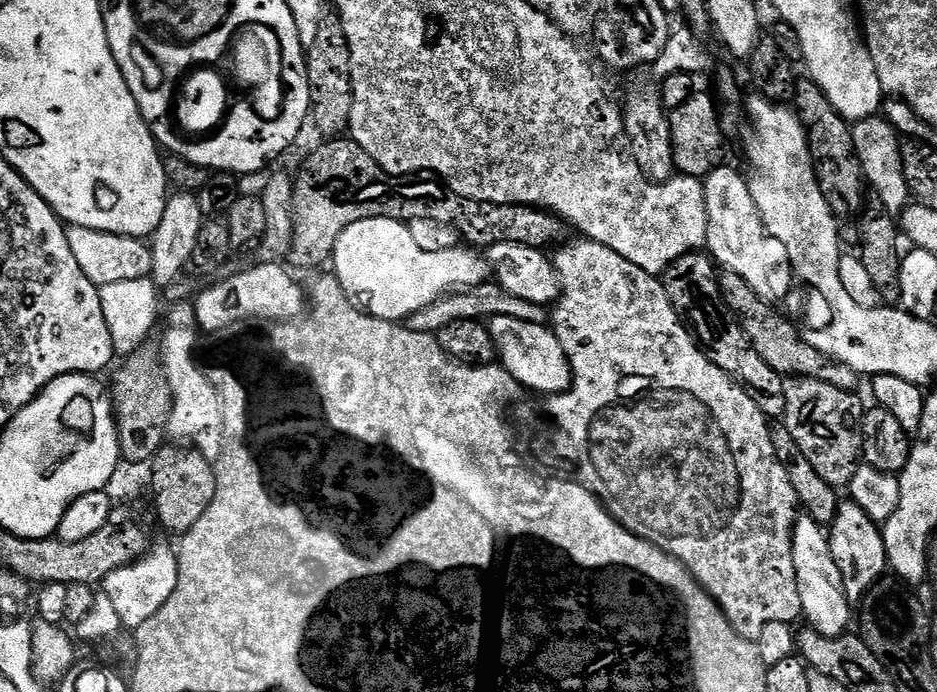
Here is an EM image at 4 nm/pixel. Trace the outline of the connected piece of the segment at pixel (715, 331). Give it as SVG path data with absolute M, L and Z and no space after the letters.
M703 251L691 252L678 258L662 274L662 283L674 310L681 320L690 325L690 331L697 344L714 362L714 366L721 368L725 374L731 376L737 384L741 384L758 402L758 410L762 410L769 418L783 417L786 410L786 390L784 389L785 377L779 376L754 350L744 332L744 325L734 313L728 309L724 301L724 292L716 281L717 265L712 257Z

